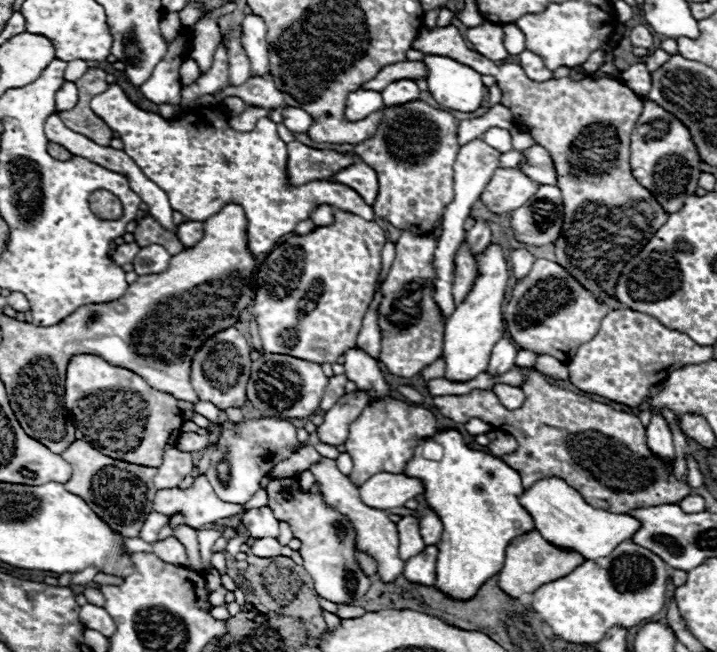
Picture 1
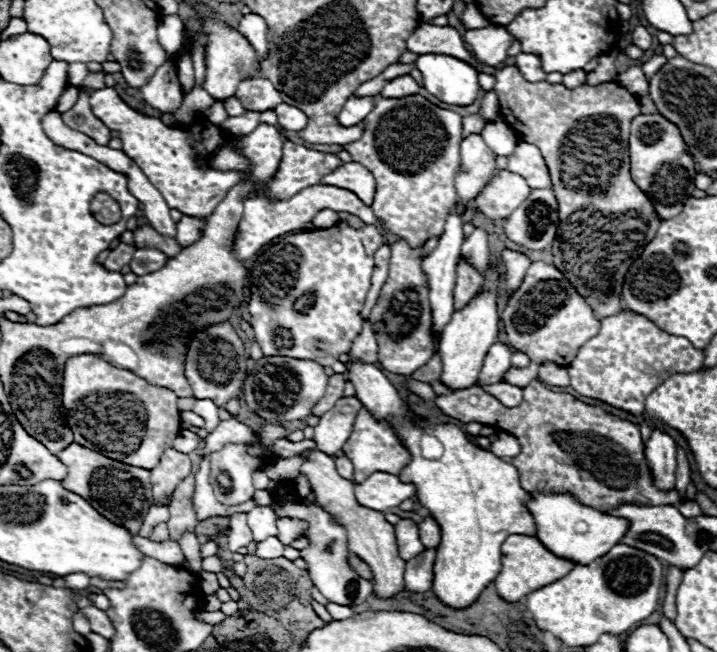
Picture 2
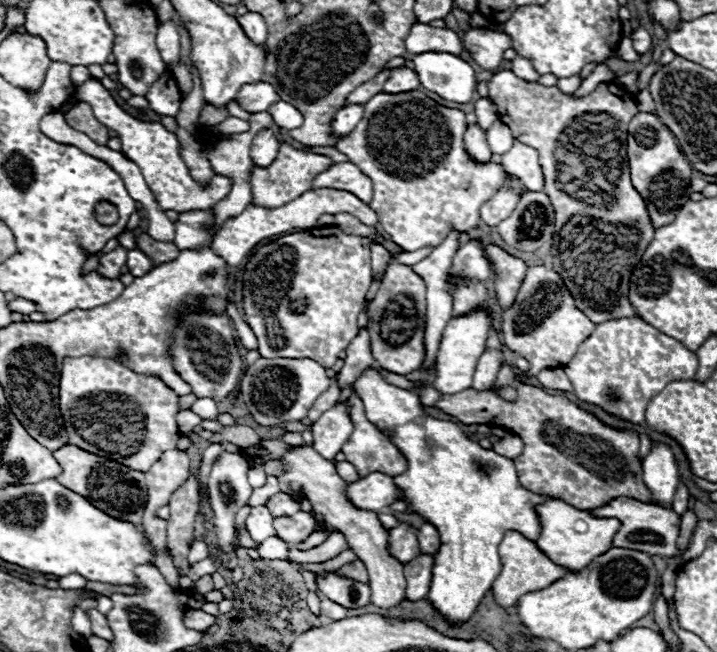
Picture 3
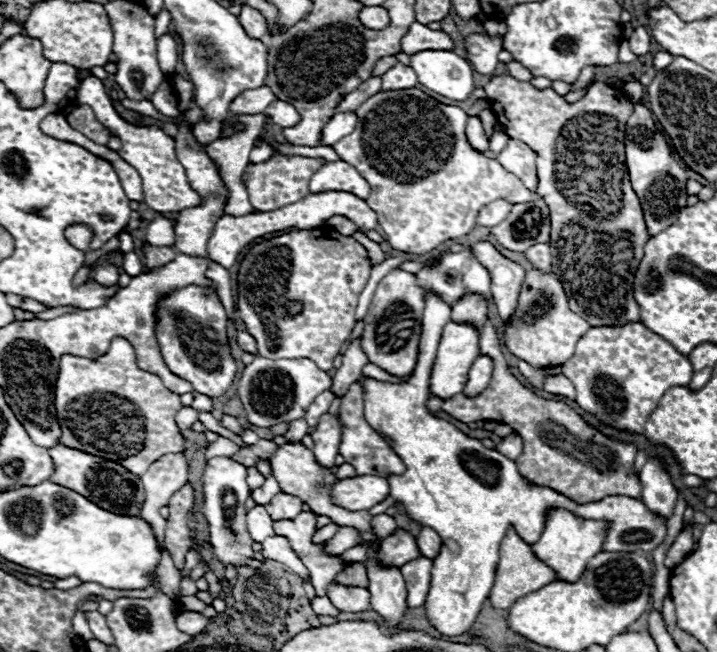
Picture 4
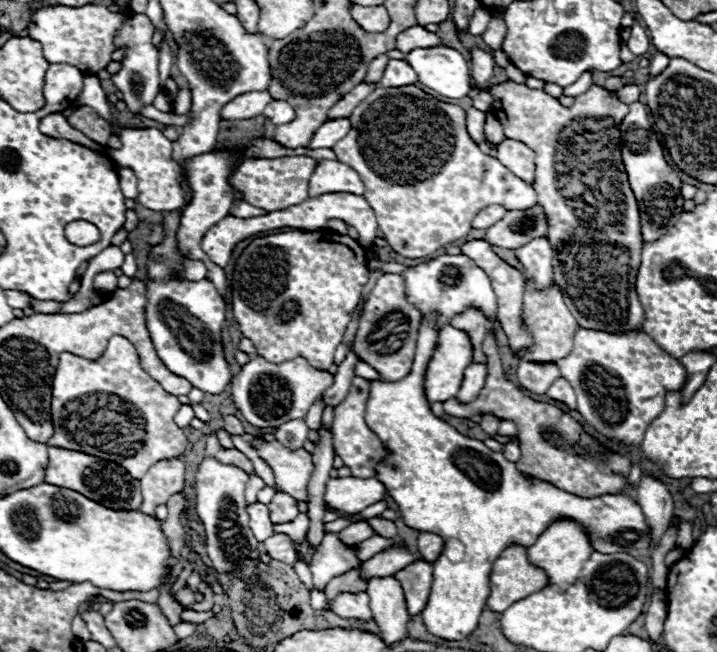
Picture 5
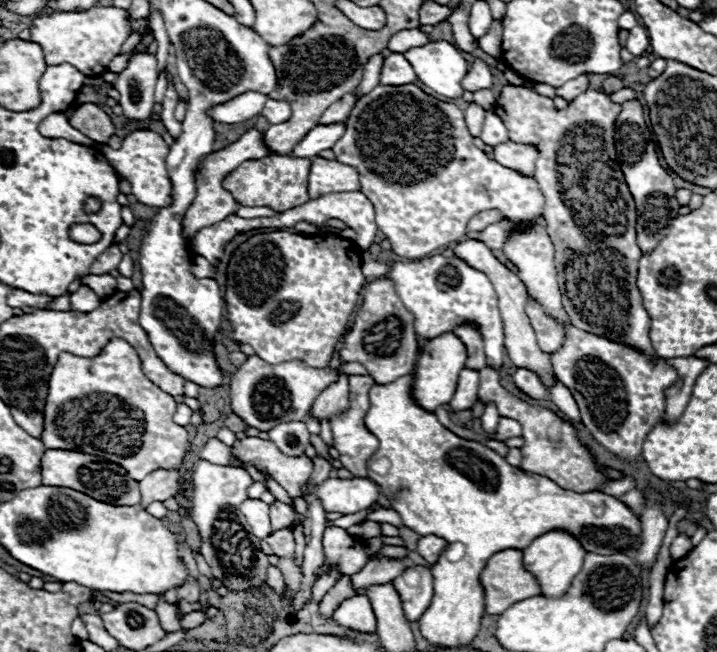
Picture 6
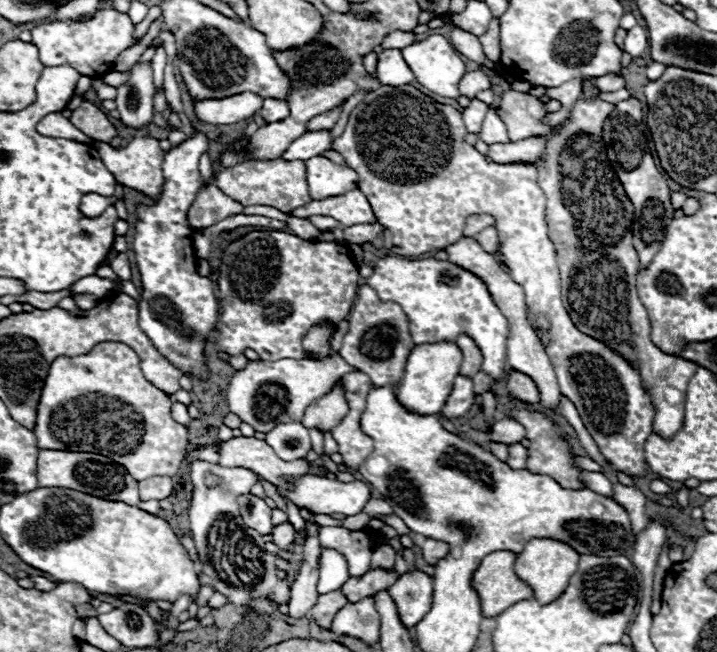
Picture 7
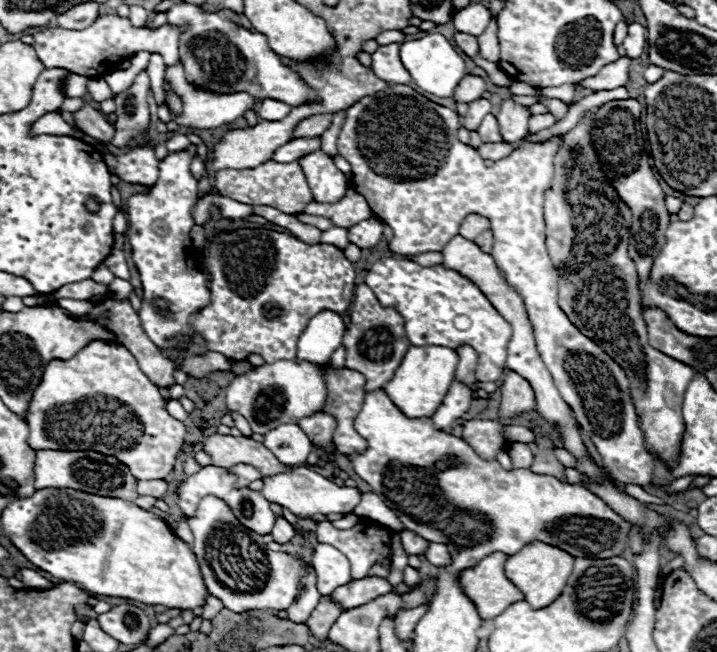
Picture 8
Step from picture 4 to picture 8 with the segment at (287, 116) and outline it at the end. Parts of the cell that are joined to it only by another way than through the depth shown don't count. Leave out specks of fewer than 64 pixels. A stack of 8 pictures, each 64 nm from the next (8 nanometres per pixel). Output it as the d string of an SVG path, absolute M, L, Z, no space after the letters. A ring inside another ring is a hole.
M264 98L260 102L260 110L258 110L258 116L260 120L268 120L268 122L274 122L274 120L282 120L290 114L290 106L280 102L280 100L272 100L272 98Z

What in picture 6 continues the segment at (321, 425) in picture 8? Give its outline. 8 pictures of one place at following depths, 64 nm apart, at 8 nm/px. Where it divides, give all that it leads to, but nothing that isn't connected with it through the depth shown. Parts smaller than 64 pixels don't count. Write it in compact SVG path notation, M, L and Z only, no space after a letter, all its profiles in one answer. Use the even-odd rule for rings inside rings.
M340 374L338 382L330 384L330 388L326 388L312 404L310 408L310 416L316 418L318 422L322 420L332 420L338 412L346 412L346 408L350 408L348 402L348 376Z

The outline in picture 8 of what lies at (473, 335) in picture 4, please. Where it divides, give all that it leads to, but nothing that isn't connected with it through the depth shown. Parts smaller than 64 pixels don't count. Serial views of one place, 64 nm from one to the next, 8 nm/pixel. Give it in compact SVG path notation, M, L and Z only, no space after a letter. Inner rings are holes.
M412 346L406 352L402 364L398 366L398 372L382 388L386 388L390 400L408 418L428 418L442 404L442 400L454 380L456 364L458 364L456 350L450 350L444 346Z

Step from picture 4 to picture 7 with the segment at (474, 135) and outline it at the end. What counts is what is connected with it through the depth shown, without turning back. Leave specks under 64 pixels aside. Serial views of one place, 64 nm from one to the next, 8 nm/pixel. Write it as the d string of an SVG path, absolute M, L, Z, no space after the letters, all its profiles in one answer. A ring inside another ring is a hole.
M472 100L470 106L462 112L464 122L466 122L466 130L472 132L472 134L478 134L480 126L482 126L482 120L484 120L484 116L486 116L488 110L490 110L488 104L484 104L480 100Z

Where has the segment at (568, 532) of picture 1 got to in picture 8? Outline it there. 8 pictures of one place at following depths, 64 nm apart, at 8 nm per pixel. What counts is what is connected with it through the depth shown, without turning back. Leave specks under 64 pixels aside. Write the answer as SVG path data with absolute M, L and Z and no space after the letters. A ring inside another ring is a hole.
M534 542L522 548L518 554L508 556L504 564L504 572L508 580L516 584L516 588L524 594L524 600L530 604L530 608L546 608L546 604L552 604L564 590L572 566L574 566L574 558L570 554L562 552L560 548Z

